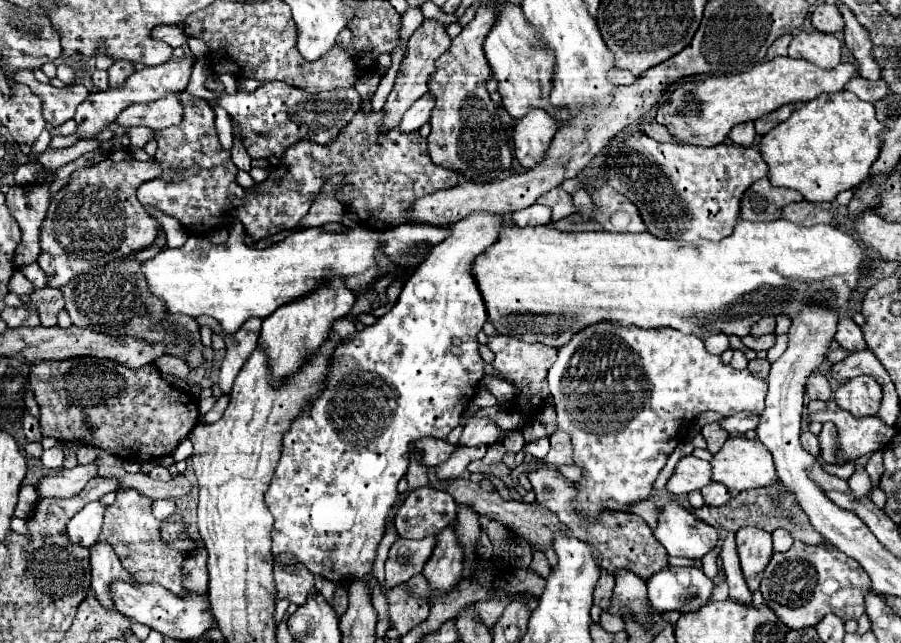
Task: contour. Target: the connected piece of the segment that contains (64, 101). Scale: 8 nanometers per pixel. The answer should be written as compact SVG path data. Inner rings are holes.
M19 70L13 73L13 79L17 83L27 85L31 89L31 93L35 93L41 103L43 103L43 119L51 125L51 127L59 127L65 121L73 119L75 109L79 103L83 103L89 95L85 85L73 83L67 85L63 89L55 89L53 85L43 85L35 79L35 75L29 70Z

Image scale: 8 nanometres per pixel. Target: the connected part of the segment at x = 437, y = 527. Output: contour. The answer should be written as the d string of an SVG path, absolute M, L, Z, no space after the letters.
M421 487L409 493L395 517L399 537L423 539L437 535L457 517L457 505L449 493Z

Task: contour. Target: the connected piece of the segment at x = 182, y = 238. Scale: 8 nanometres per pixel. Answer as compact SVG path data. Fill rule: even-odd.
M145 206L145 209L163 225L167 233L167 247L181 247L187 241L187 231L183 229L183 225L179 225L179 221L167 217L167 213L159 213L159 209L150 206Z

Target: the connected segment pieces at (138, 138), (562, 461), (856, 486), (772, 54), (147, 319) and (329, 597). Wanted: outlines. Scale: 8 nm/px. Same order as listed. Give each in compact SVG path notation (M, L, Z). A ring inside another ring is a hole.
M133 127L127 133L131 137L131 145L133 147L145 147L153 139L153 135L155 135L155 131L151 131L147 127Z
M555 433L551 437L551 449L545 457L547 463L553 465L573 465L573 453L571 453L571 439L567 437L567 433Z
M859 467L859 469L851 475L849 487L851 487L851 491L853 491L855 497L863 497L863 495L867 495L867 493L871 491L873 485L871 485L871 479L869 479L869 475L867 475L867 471L865 471L863 467Z
M787 34L779 37L771 47L769 47L769 53L767 53L767 59L775 59L775 57L779 56L787 56L788 55L788 47L791 43L792 35Z
M135 259L111 261L103 267L89 269L75 277L75 281L61 287L65 307L71 315L73 325L93 329L111 337L135 337L139 341L163 343L167 345L167 355L183 359L191 369L197 369L203 363L203 343L199 337L199 325L191 317L173 315L163 309L159 297L147 293L147 281L143 281L141 263Z
M319 575L314 576L314 583L318 592L321 593L327 602L331 605L337 585Z

